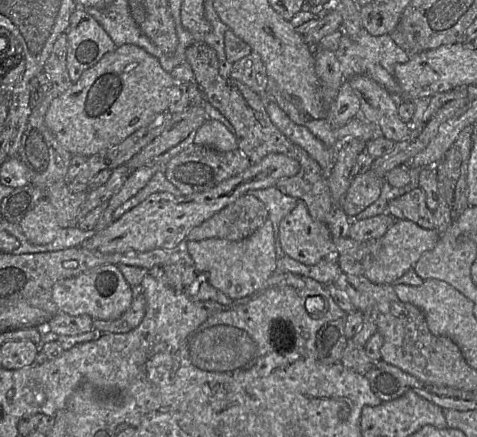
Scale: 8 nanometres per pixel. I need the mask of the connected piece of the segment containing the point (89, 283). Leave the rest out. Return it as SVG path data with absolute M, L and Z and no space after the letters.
M104 264L77 276L58 281L52 288L52 299L59 312L71 316L86 314L95 319L120 317L133 300L132 287L128 284L117 265Z

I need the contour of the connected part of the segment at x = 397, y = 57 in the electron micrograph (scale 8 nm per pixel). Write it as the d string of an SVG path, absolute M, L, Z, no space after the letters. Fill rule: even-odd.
M363 27L354 39L343 31L335 55L343 80L355 75L365 75L371 64L380 65L393 76L395 65L406 63L410 59L410 55L402 50L389 34L372 36Z

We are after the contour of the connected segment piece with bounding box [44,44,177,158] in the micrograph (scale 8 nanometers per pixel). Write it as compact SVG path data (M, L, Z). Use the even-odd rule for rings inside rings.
M125 44L104 55L94 67L83 72L68 90L54 98L44 121L64 149L72 155L88 158L119 144L136 130L151 123L157 115L165 113L169 105L169 90L176 84L172 74L162 68L156 57L139 46Z

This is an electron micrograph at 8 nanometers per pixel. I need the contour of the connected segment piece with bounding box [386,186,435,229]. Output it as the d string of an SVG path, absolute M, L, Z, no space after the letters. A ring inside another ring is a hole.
M419 186L389 201L387 213L396 220L407 219L425 229L435 229L433 211L426 204L426 194Z

